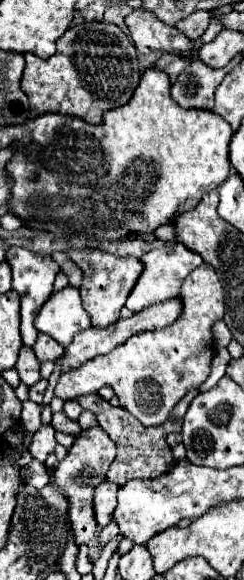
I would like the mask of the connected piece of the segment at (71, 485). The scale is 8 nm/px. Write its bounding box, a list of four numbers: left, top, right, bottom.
[53,426,117,546]

